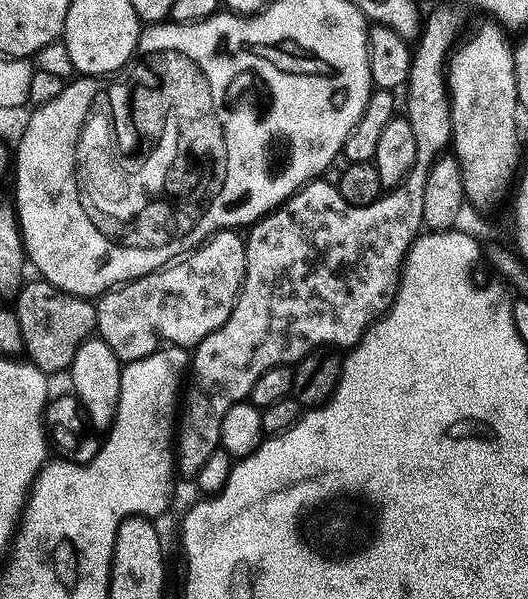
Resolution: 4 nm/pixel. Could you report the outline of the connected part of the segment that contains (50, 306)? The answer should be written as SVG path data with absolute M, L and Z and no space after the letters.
M45 281L37 282L25 284L16 300L16 310L29 362L39 367L47 377L55 377L61 371L62 374L69 372L80 347L97 332L98 309L89 298L69 295Z

